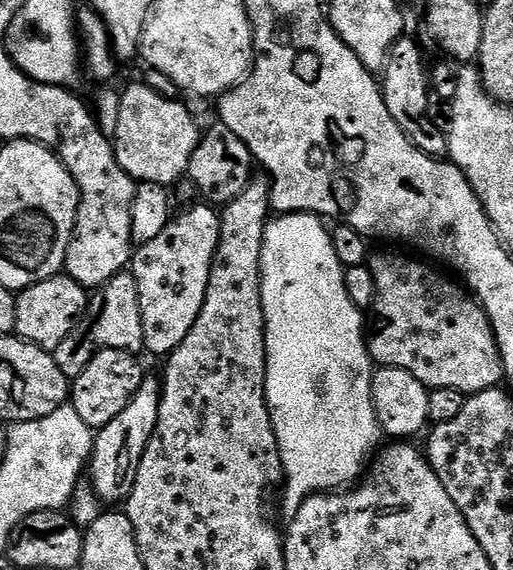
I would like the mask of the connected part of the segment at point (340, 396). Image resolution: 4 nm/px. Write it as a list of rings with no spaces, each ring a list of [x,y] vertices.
[[[281,214],[272,217],[265,228],[265,240],[261,248],[261,300],[265,312],[265,348],[267,349],[265,392],[267,393],[267,403],[271,409],[273,432],[277,436],[277,444],[279,445],[285,487],[287,486],[287,492],[283,496],[283,510],[284,515],[287,516],[295,514],[297,508],[301,508],[301,504],[310,494],[338,492],[358,483],[364,477],[365,467],[368,465],[369,459],[376,453],[377,447],[380,445],[381,427],[375,411],[375,372],[377,366],[376,363],[372,362],[371,353],[367,347],[368,331],[365,329],[365,322],[363,326],[365,314],[359,309],[359,305],[351,299],[351,293],[347,287],[345,267],[337,258],[335,245],[331,239],[331,230],[323,226],[326,226],[324,219],[317,214]]]

